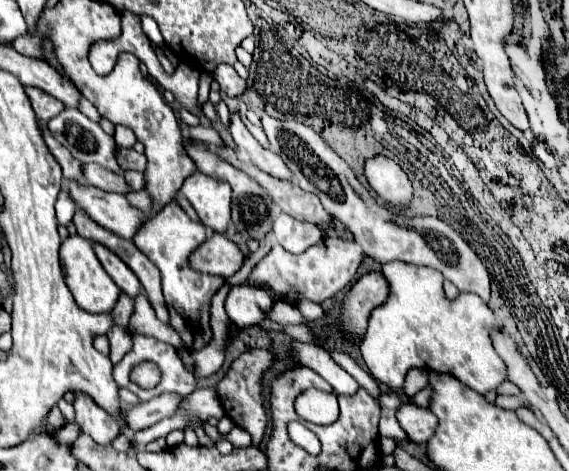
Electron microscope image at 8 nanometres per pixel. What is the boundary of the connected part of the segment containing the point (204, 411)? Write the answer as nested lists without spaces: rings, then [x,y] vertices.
[[[214,388],[194,390],[192,394],[188,394],[180,402],[176,414],[160,420],[158,424],[154,424],[146,430],[136,432],[134,434],[134,448],[146,446],[148,442],[152,442],[156,438],[164,438],[174,428],[186,428],[186,424],[190,424],[190,422],[206,422],[212,416],[218,418],[218,420],[224,416],[224,410],[220,408],[220,400],[216,400]]]

